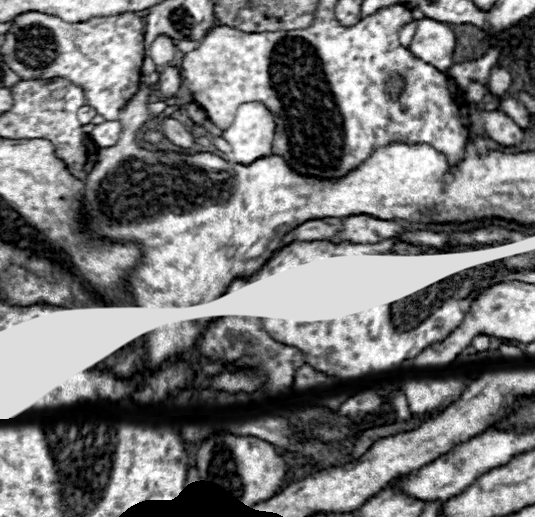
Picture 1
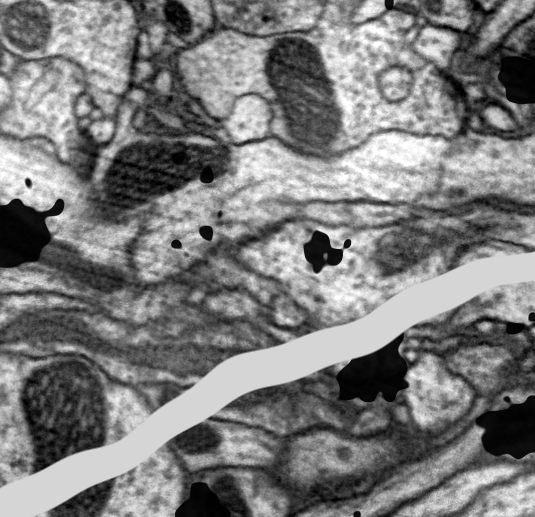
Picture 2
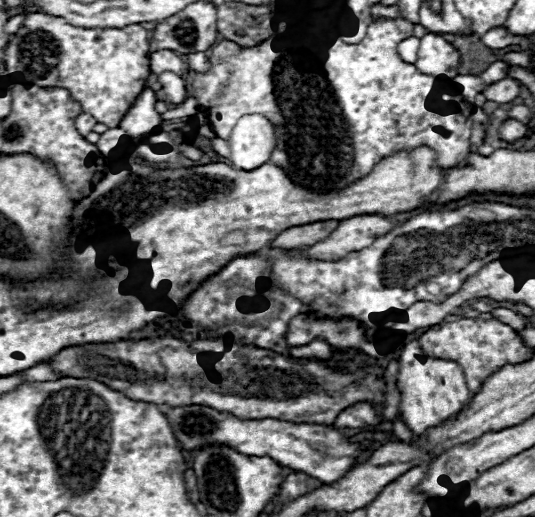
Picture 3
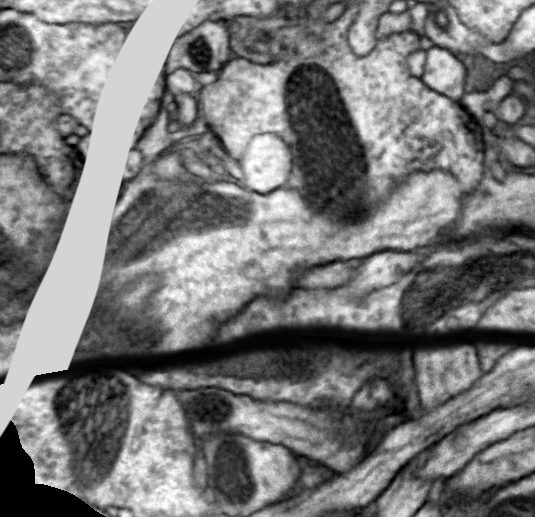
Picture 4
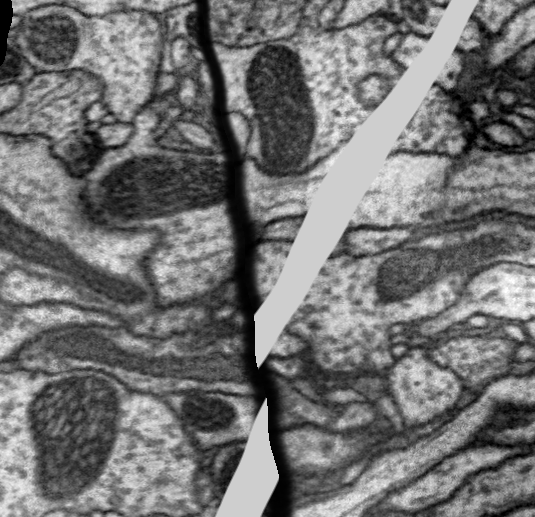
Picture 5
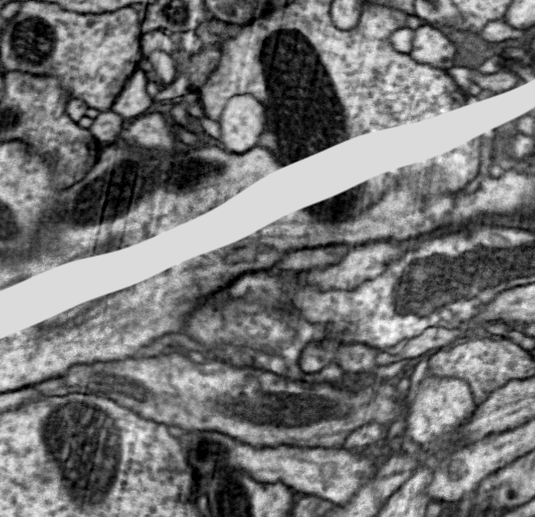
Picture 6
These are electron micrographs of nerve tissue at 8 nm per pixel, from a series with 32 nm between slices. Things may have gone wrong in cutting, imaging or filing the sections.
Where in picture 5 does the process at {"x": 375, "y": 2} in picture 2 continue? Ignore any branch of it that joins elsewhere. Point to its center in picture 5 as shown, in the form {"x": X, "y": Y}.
{"x": 356, "y": 8}

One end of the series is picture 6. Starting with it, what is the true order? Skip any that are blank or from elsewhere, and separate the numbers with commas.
6, 3, 4, 1, 5, 2

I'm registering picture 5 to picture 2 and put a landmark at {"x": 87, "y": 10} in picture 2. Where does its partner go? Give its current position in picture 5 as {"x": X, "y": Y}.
{"x": 115, "y": 24}

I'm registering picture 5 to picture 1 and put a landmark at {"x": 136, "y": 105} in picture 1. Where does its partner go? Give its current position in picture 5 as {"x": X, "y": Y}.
{"x": 152, "y": 107}

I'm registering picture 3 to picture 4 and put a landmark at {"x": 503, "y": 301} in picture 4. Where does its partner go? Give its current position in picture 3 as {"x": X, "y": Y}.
{"x": 483, "y": 269}

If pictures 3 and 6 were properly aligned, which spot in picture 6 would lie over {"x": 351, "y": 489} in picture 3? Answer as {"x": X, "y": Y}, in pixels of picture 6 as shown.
{"x": 359, "y": 505}

